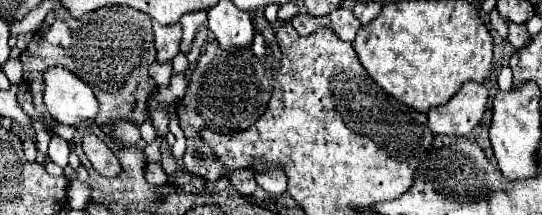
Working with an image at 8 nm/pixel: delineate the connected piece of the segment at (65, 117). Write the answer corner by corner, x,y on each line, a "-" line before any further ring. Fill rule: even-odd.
64,67
44,71
44,105
62,125
80,125
80,121
94,119
98,113
92,89

